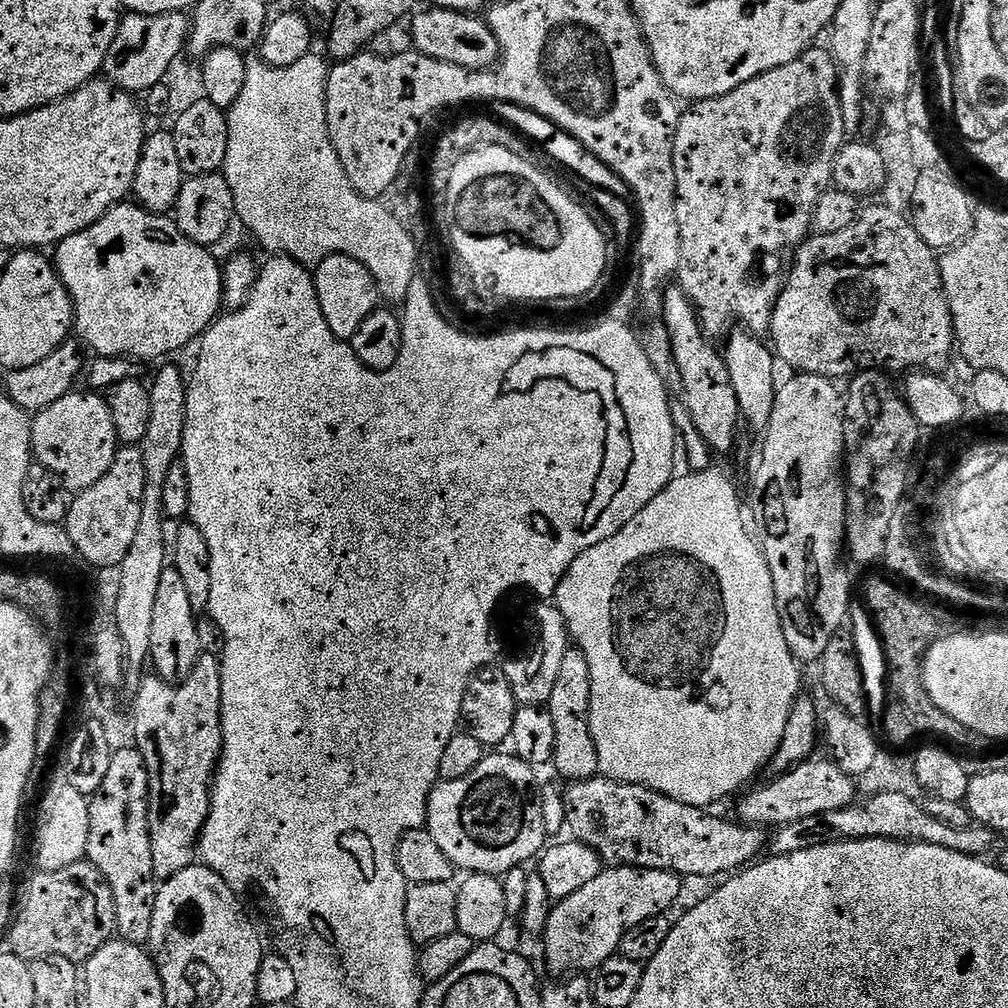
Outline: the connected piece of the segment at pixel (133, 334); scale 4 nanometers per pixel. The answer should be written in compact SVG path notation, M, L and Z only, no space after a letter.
M139 203L114 205L88 228L55 245L54 263L68 288L74 313L74 332L104 358L137 358L168 352L187 340L195 341L222 312L224 278L221 265L205 245L186 238L175 219L149 212Z

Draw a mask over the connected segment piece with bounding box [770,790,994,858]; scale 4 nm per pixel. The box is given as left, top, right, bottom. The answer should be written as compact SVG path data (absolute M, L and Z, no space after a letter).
M873 791L873 796L857 799L844 808L826 810L820 814L806 814L804 818L794 818L790 822L779 825L775 829L776 837L771 837L777 853L796 852L799 848L811 848L813 844L825 838L842 840L863 840L870 836L882 836L889 840L907 840L921 844L942 846L946 850L954 850L967 856L987 857L988 843L994 839L992 829L973 822L969 828L959 829L946 826L937 818L932 818L926 810L920 809L903 794Z

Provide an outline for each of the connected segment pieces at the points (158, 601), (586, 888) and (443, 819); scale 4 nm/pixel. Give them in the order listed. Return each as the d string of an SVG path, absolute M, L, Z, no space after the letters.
M166 566L160 574L156 597L154 598L152 625L150 629L150 655L151 665L157 672L157 677L169 682L184 679L193 666L200 659L200 636L194 620L195 615L188 600L185 583L178 570L173 566Z
M608 866L590 878L585 885L566 898L555 901L544 924L544 956L556 974L569 970L595 970L610 956L617 955L620 939L628 928L655 917L664 903L672 904L680 892L681 877L662 868L633 868L631 866Z
M488 754L465 776L433 784L426 807L426 830L457 869L465 868L468 874L503 874L515 866L527 865L527 860L545 847L546 829L538 822L534 807L537 780L532 772L533 765L514 755Z

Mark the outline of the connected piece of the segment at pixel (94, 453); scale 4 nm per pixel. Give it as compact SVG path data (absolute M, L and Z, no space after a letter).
M73 390L35 413L32 425L32 450L35 459L59 476L72 490L88 488L110 468L118 449L114 418L103 395L95 391Z

